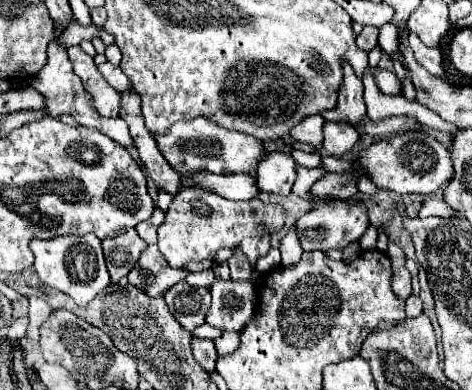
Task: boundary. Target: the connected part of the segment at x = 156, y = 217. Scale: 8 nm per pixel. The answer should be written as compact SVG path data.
M156 208L154 214L152 214L148 220L144 220L144 222L140 222L140 224L136 226L138 236L140 236L142 240L146 240L148 244L156 244L156 228L162 224L162 220L164 220L164 212L162 212L160 208Z

